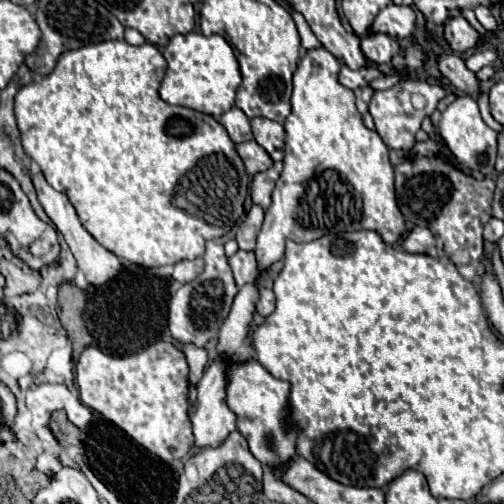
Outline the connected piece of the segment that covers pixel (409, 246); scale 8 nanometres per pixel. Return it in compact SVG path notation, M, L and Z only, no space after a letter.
M414 227L412 231L408 231L402 241L400 241L402 249L408 253L426 253L426 255L436 255L436 245L434 245L434 235L428 229L422 227Z

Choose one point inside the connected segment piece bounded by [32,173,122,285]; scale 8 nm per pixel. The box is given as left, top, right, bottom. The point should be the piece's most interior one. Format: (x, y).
(99, 265)

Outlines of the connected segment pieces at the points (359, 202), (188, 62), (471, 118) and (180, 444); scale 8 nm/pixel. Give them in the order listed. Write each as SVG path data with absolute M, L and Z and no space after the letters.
M324 47L308 49L300 59L294 71L294 91L292 91L292 113L284 121L286 129L286 145L284 145L284 167L280 179L276 181L276 189L272 193L272 205L266 211L264 225L256 239L256 261L258 273L268 273L270 265L284 257L286 241L314 241L328 231L356 231L356 229L372 229L380 233L380 237L392 245L400 241L404 227L404 217L396 203L394 193L394 171L388 157L388 147L382 137L368 129L362 121L362 115L356 109L354 91L344 87L338 81L338 71L342 63Z
M194 31L174 35L164 47L164 59L168 61L168 69L160 87L160 97L166 103L190 107L194 111L214 115L216 119L220 119L220 115L234 105L242 75L230 43L222 35L206 37Z
M460 95L456 97L448 109L442 113L440 119L440 135L446 141L448 149L458 157L458 161L472 169L482 173L484 177L492 177L494 175L494 163L496 163L496 131L492 131L480 117L478 111L478 103L470 97L470 95Z
M156 341L140 353L110 357L88 347L76 363L80 399L118 425L138 445L162 461L182 459L192 451L192 427L188 427L188 363L184 353L166 341Z

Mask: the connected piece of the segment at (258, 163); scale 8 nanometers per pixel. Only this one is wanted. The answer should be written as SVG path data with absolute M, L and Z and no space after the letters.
M246 141L246 143L238 143L236 145L238 155L242 157L248 175L256 175L260 171L266 171L268 167L272 167L272 159L266 153L266 149L262 149L256 141Z

